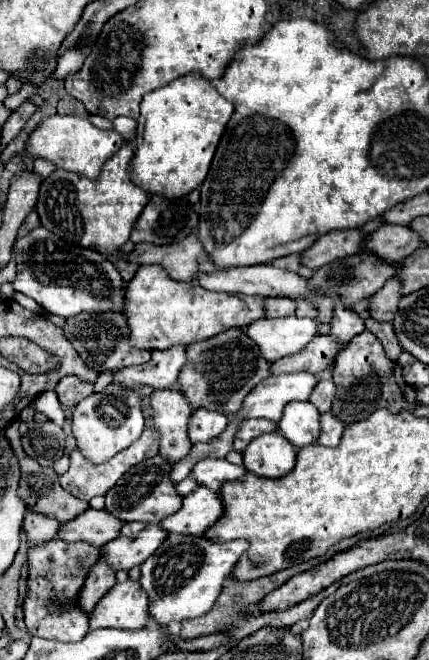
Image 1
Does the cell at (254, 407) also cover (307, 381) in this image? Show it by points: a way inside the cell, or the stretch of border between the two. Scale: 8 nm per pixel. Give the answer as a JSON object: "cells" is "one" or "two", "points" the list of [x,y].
{"cells":"one","points":[[266,408]]}

